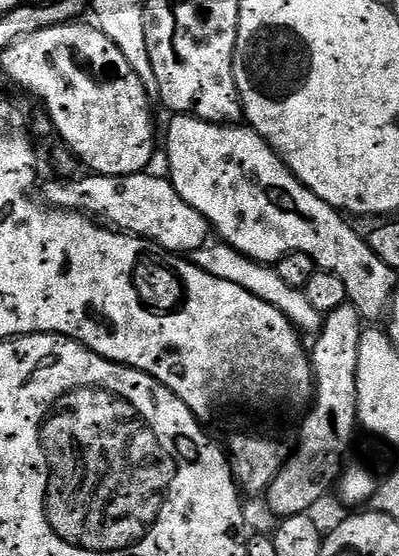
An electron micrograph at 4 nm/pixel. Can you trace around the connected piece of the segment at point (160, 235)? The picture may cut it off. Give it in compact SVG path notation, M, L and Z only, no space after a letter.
M144 172L133 176L101 176L100 174L88 173L87 178L79 178L76 182L55 180L59 182L51 182L47 186L48 200L46 199L46 201L52 207L60 210L76 210L78 214L85 214L87 217L94 218L124 234L133 234L137 238L147 238L171 254L194 255L196 250L208 245L210 238L207 237L212 237L213 231L210 222L205 216L201 216L201 212L197 212L192 206L185 204L185 200L181 200L177 188L173 188L170 180L166 177L158 178L157 175L151 173Z

